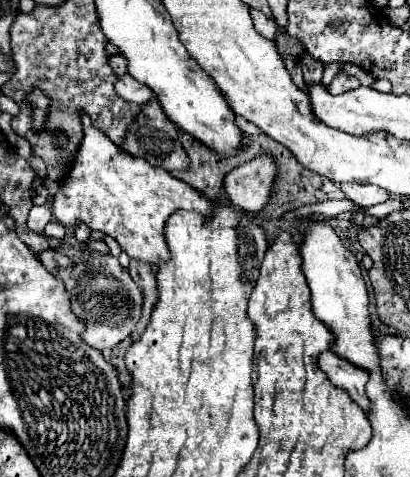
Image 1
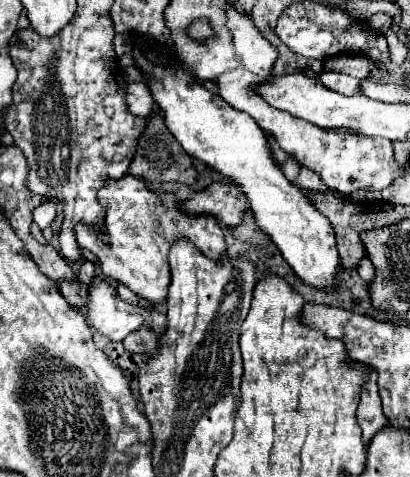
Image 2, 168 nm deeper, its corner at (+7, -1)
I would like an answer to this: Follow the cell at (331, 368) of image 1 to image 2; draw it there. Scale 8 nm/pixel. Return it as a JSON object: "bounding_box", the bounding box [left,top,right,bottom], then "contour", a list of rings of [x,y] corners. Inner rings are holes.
{"bounding_box":[350,363,388,445],"contour":[[[350,363],[352,369],[360,369],[364,371],[364,385],[362,385],[362,393],[360,393],[360,405],[358,405],[358,425],[362,429],[362,437],[364,437],[364,445],[370,443],[370,439],[388,423],[388,419],[382,413],[382,403],[380,403],[380,395],[378,395],[378,373],[374,367],[370,365],[362,365],[362,363]]]}

